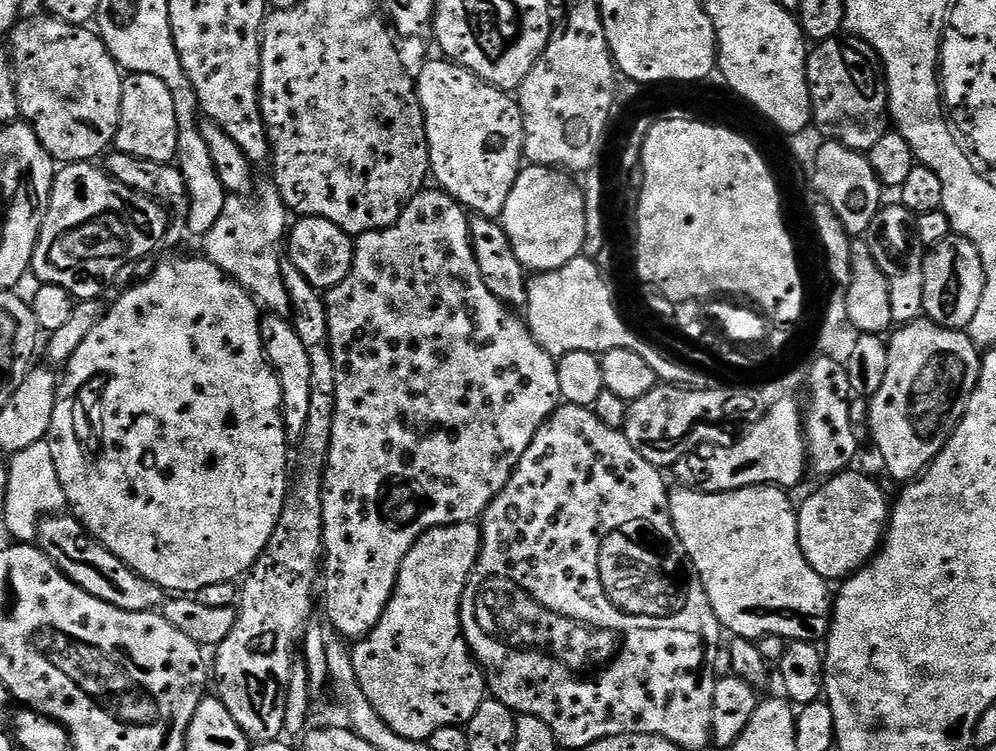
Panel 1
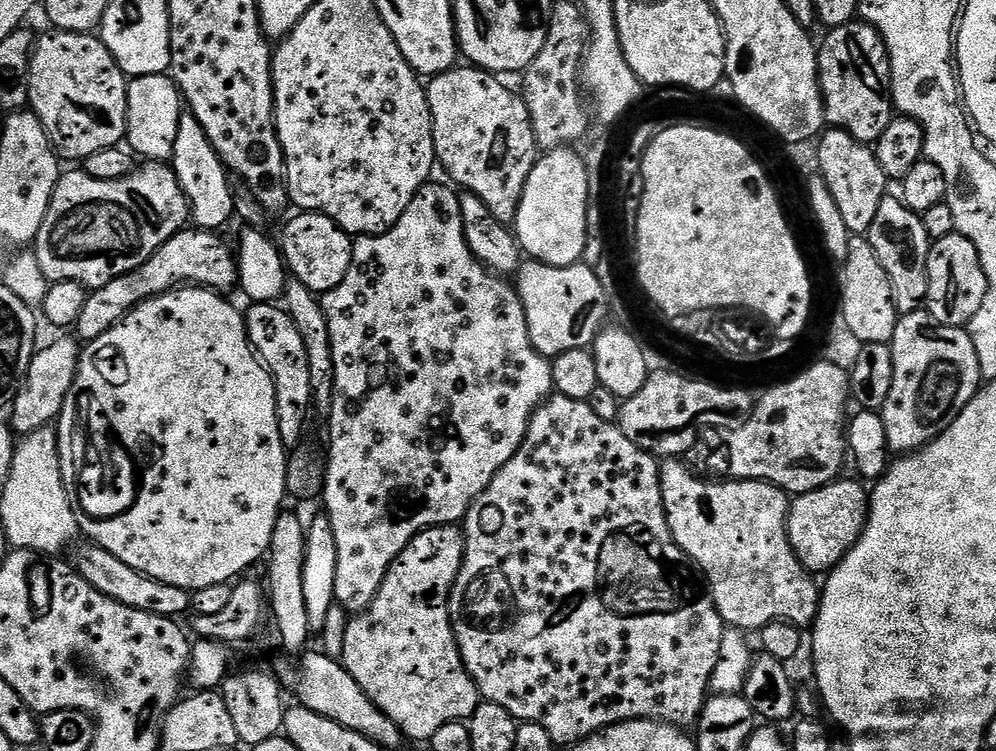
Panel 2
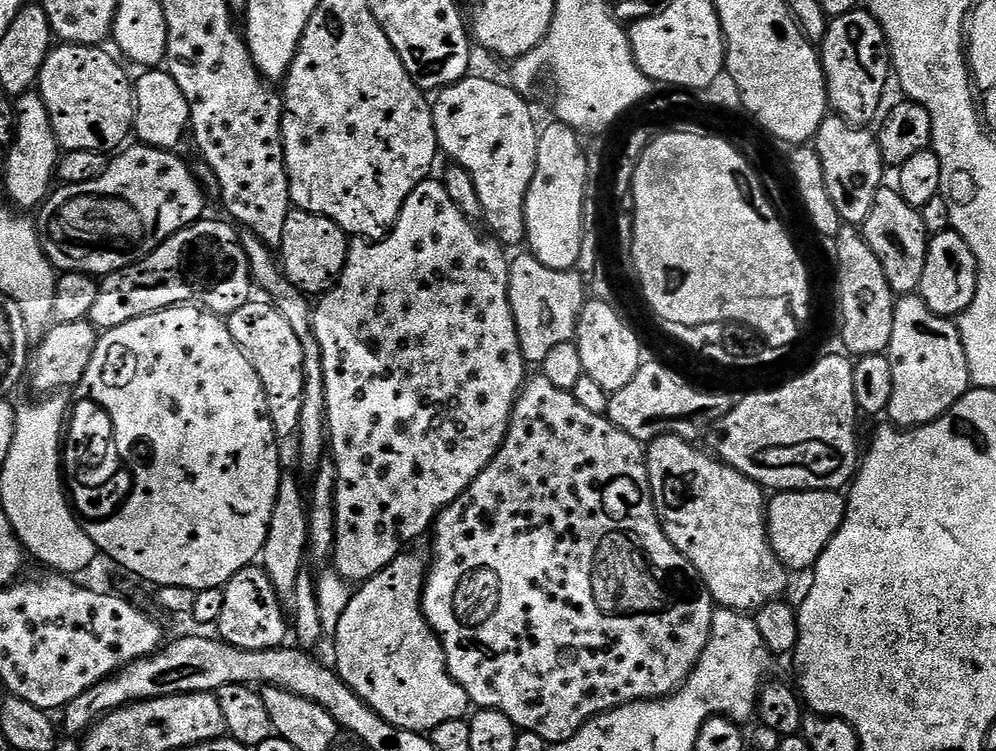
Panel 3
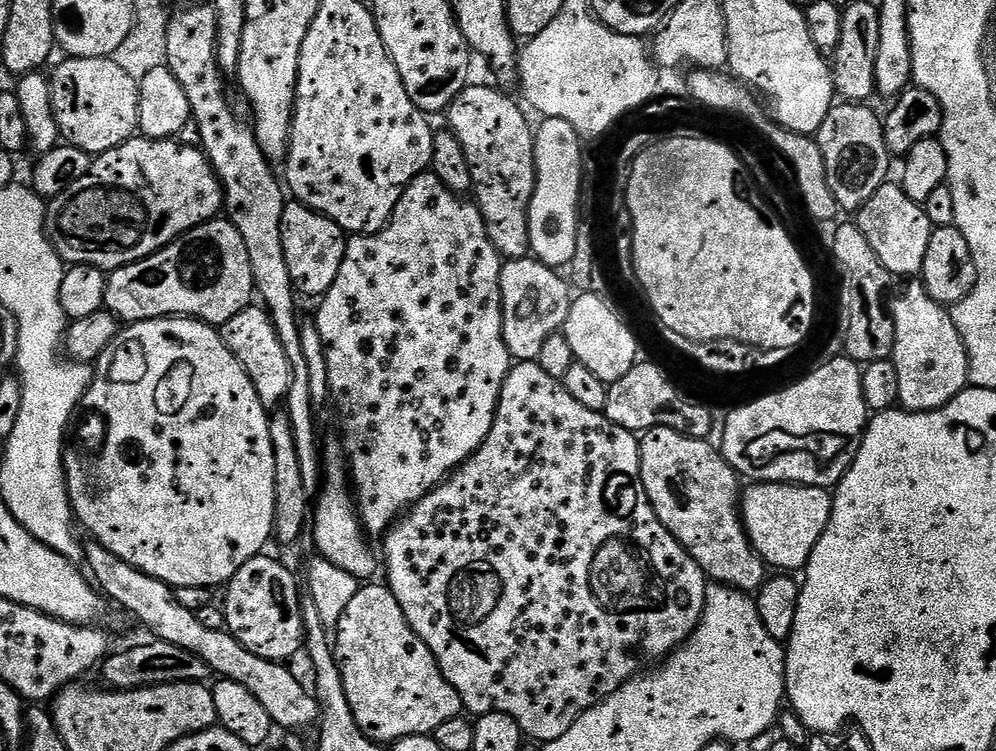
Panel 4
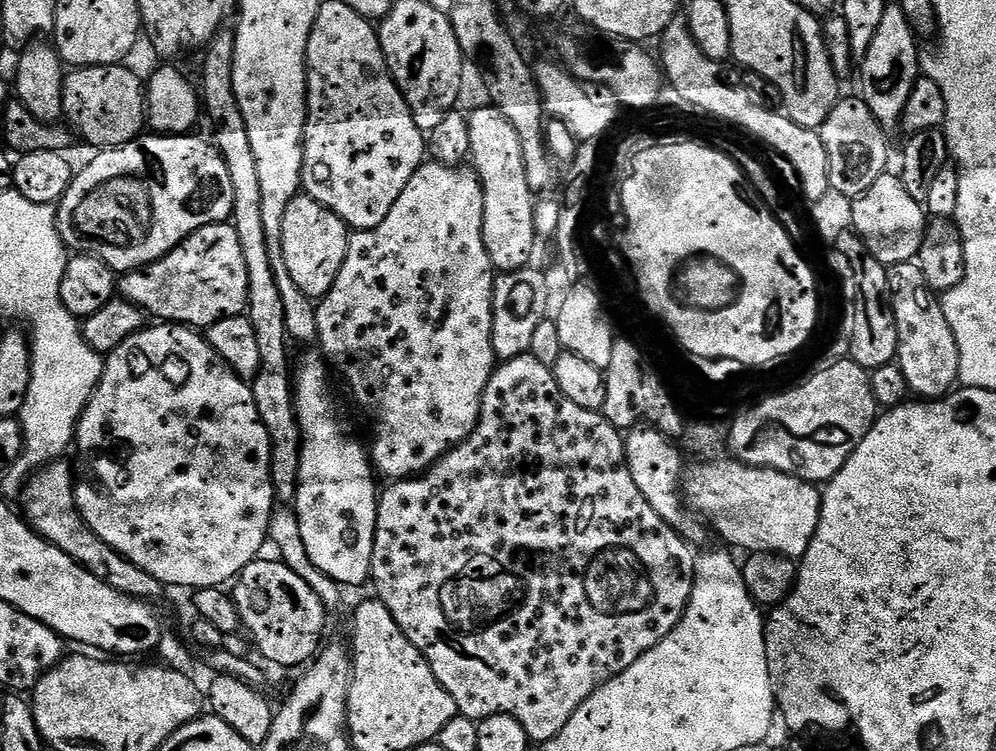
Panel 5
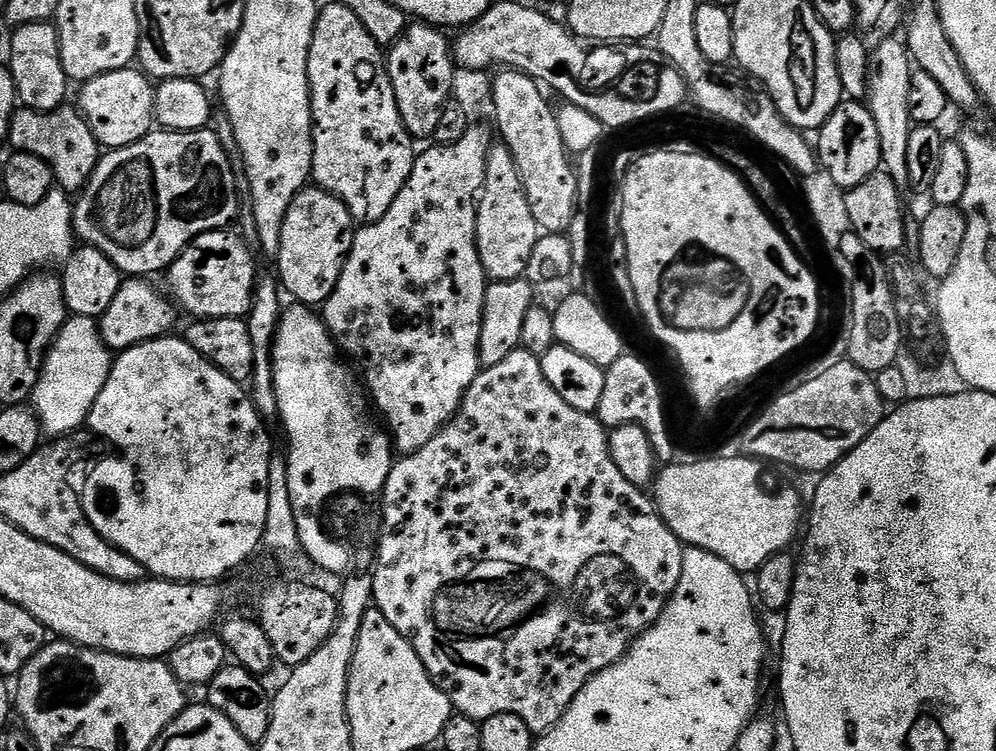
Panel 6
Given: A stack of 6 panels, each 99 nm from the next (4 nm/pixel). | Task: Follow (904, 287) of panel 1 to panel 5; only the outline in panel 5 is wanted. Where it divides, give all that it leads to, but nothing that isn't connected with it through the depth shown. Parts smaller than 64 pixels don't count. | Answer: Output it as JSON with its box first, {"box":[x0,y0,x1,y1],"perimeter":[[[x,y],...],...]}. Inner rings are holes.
{"box":[851,174,930,266],"perimeter":[[[885,174],[866,190],[866,194],[852,200],[853,222],[851,227],[868,248],[873,260],[885,266],[911,264],[922,250],[922,238],[926,234],[930,217],[925,205],[910,198],[899,175]]]}

